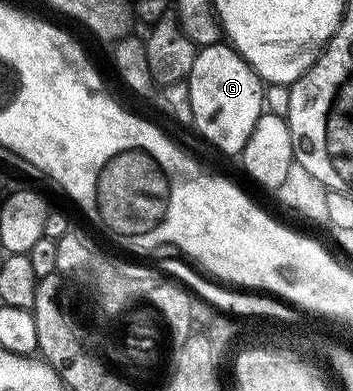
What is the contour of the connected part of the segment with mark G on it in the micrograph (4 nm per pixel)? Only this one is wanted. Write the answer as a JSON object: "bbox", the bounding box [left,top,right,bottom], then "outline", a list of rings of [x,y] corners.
{"bbox":[185,42,265,157],"outline":[[[220,42],[200,47],[195,53],[193,70],[185,81],[189,90],[190,119],[195,119],[195,128],[215,148],[238,157],[253,126],[257,126],[265,111],[263,105],[264,81],[259,79],[246,60],[230,43]]]}

